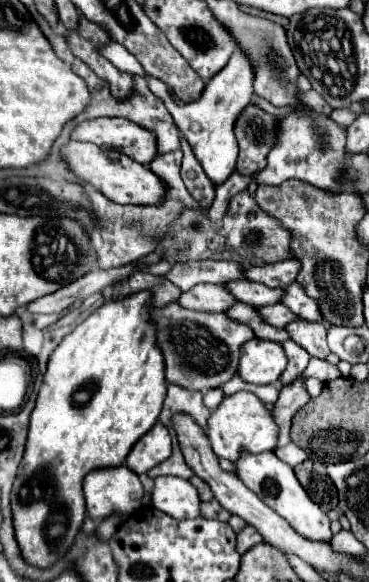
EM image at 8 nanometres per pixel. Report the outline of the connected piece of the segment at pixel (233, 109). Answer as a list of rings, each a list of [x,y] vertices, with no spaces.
[[[234,50],[232,58],[228,60],[228,66],[224,66],[224,70],[220,70],[220,74],[216,74],[216,78],[212,78],[206,84],[200,100],[192,102],[192,104],[178,104],[170,96],[166,86],[156,78],[150,78],[150,86],[164,100],[164,104],[168,104],[170,114],[172,114],[180,134],[190,144],[192,154],[196,156],[196,160],[200,162],[202,170],[212,180],[212,184],[214,186],[224,184],[230,178],[230,174],[234,172],[236,158],[238,158],[238,142],[234,136],[234,124],[236,124],[240,112],[250,104],[250,100],[254,96],[252,68],[248,66],[248,58],[244,58],[244,54]]]

